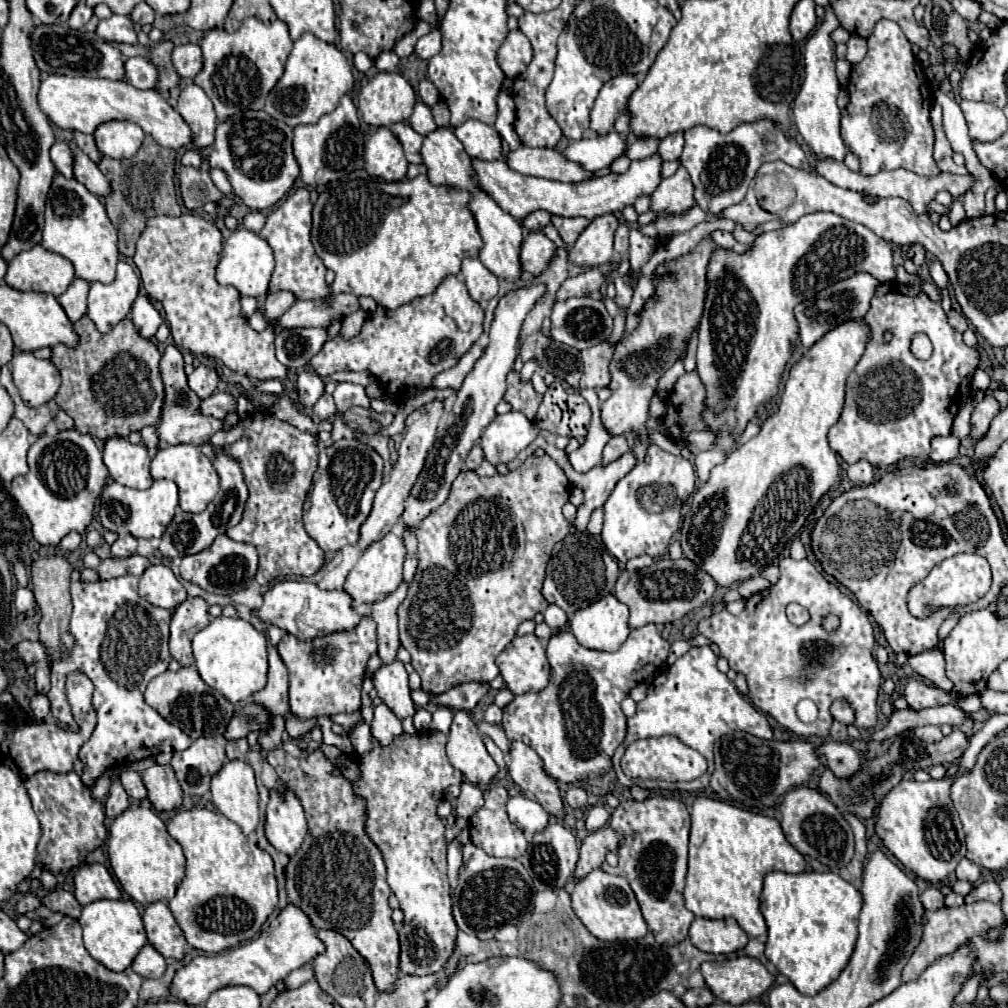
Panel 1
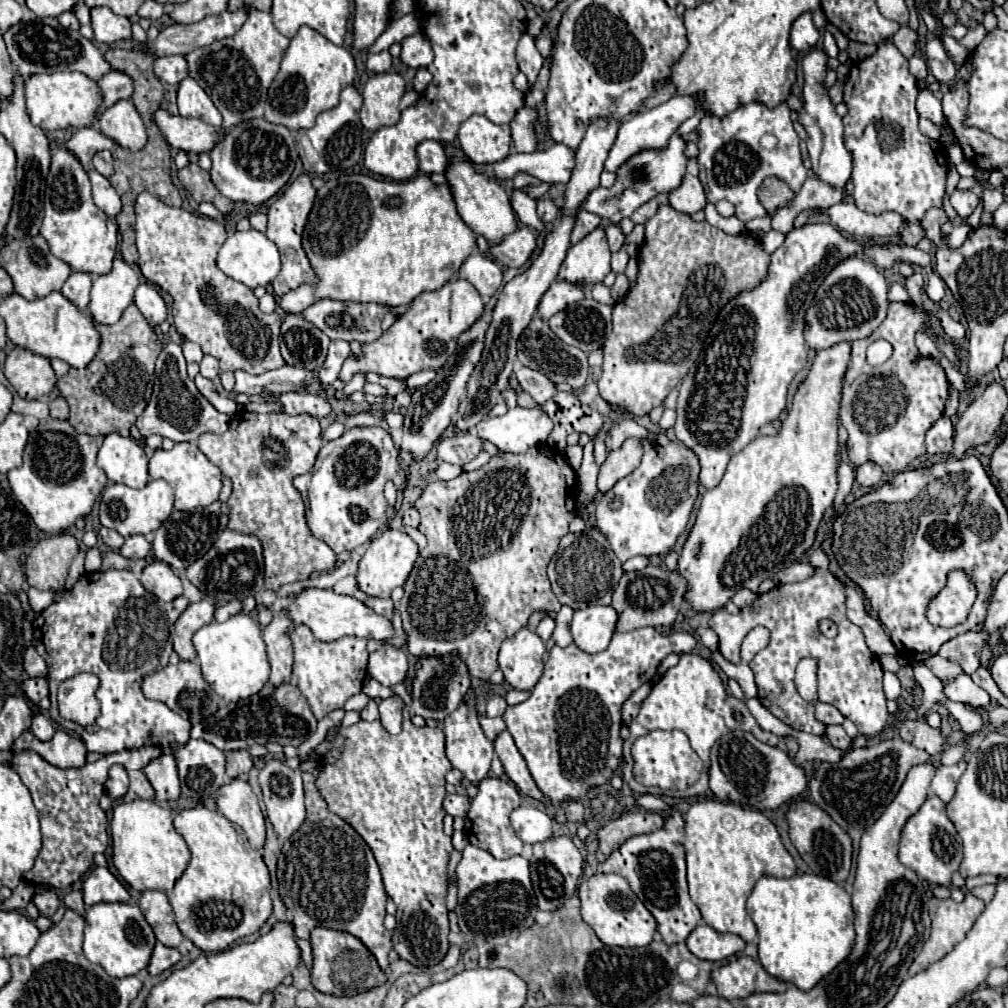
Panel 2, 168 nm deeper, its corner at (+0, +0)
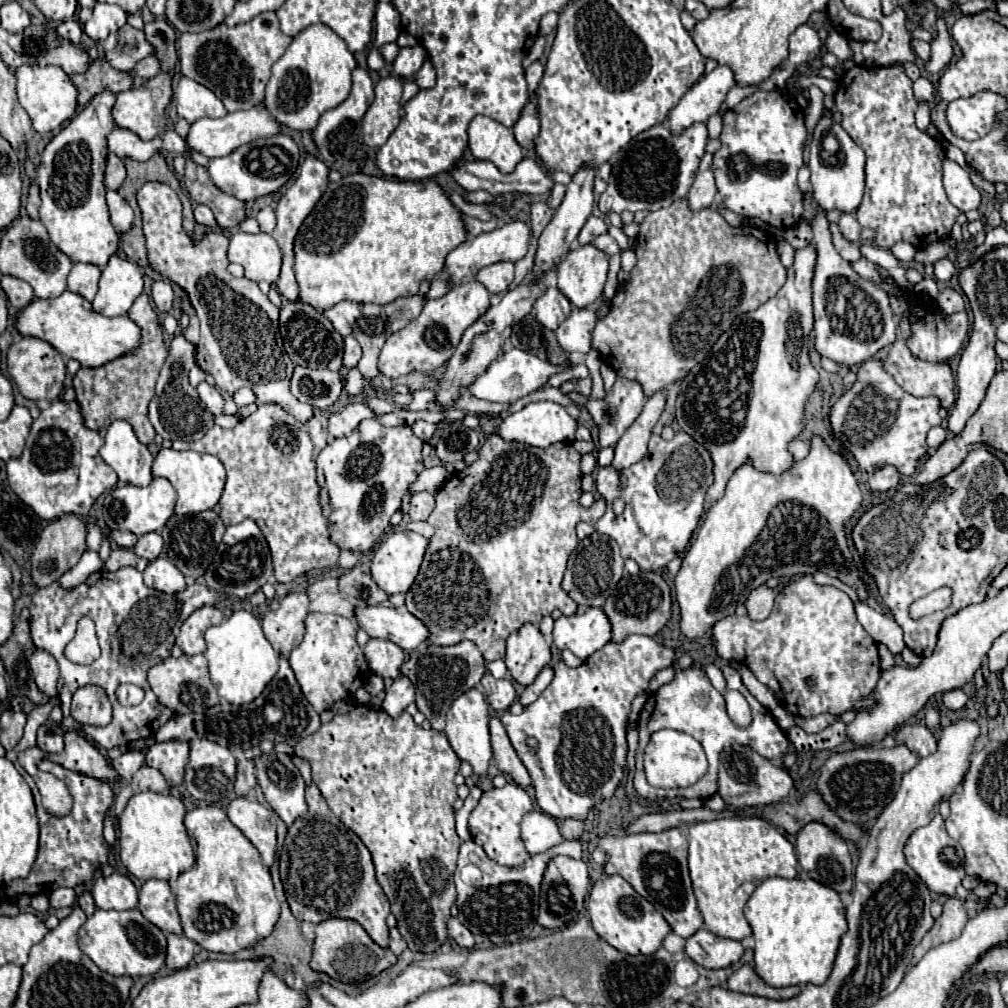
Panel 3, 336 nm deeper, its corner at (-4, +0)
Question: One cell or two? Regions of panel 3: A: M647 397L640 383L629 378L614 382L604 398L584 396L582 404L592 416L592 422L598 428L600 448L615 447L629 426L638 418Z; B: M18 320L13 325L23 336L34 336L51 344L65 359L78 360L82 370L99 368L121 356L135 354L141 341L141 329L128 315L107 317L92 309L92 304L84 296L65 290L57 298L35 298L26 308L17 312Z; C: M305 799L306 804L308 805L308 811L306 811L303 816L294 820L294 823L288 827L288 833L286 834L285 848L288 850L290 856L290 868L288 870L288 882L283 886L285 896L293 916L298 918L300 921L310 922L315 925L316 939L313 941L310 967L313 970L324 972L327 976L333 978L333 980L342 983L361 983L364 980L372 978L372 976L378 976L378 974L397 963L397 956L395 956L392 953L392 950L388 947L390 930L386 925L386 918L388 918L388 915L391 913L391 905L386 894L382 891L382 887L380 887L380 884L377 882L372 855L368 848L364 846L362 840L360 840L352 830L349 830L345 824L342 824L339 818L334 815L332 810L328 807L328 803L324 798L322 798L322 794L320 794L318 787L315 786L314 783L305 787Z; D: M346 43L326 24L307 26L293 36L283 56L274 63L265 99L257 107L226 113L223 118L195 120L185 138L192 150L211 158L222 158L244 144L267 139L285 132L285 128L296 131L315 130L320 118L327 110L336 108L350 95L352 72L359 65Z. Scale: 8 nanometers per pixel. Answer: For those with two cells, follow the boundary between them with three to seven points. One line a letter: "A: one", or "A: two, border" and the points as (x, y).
A: one
B: one
C: two, border (315, 925), (330, 916), (355, 919), (377, 943), (387, 947)
D: two, border (264, 100), (267, 110), (284, 128)

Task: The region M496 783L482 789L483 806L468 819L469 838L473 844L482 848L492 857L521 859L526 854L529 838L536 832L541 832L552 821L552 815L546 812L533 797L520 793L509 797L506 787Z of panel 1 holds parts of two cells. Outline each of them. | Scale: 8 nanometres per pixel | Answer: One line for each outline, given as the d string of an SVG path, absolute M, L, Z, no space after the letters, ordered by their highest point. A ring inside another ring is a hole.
M493 783L482 789L483 806L468 819L469 838L473 844L482 848L482 851L492 857L520 860L526 854L529 838L508 818L507 802L509 793L506 791L506 787L502 783L499 783L500 786L495 786L495 784Z
M525 793L509 797L507 813L510 822L516 824L528 837L533 836L536 832L541 832L553 819L538 801Z

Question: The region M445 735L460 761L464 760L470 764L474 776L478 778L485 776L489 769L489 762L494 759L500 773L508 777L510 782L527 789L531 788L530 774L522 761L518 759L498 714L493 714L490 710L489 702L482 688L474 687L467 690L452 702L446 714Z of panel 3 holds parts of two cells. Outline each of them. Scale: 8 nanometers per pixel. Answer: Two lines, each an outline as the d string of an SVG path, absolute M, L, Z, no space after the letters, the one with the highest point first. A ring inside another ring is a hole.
M474 687L458 696L452 702L446 714L446 739L450 742L450 746L452 746L460 761L468 762L473 769L474 776L478 778L486 775L489 769L488 764L493 759L489 731L489 721L492 714L487 697L480 687Z
M492 714L489 721L489 731L492 757L500 773L508 777L510 782L530 789L532 785L530 774L528 774L522 761L518 759L498 714Z

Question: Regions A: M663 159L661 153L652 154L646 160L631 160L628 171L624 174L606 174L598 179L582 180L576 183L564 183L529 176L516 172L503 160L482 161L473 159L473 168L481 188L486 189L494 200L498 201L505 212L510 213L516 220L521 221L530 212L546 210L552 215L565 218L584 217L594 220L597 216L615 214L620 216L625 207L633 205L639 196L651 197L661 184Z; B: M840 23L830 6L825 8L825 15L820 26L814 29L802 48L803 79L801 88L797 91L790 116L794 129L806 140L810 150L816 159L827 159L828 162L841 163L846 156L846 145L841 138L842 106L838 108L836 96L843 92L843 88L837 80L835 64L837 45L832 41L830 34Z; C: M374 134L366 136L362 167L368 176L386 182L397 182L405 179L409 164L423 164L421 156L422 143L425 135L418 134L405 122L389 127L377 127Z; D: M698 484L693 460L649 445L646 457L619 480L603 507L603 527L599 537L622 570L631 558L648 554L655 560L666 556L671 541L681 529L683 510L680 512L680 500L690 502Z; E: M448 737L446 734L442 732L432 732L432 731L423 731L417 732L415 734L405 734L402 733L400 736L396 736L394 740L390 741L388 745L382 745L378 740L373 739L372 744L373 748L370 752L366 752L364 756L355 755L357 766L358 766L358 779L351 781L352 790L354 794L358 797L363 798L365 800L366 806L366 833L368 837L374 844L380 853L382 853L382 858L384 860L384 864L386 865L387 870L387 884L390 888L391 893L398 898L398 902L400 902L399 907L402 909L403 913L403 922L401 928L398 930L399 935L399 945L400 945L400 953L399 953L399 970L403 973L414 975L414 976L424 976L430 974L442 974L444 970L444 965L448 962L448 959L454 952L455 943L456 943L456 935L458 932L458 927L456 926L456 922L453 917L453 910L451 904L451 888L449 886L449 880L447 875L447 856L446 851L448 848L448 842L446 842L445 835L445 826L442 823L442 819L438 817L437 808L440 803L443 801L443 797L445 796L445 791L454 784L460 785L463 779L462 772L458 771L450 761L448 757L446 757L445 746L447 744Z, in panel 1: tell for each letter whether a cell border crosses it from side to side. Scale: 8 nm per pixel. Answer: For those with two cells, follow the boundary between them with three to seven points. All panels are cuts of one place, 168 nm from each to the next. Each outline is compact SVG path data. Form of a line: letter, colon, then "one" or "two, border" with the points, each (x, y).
A: one
B: one
C: two, border (389, 126), (389, 129), (399, 139), (403, 153), (409, 163)
D: one
E: one

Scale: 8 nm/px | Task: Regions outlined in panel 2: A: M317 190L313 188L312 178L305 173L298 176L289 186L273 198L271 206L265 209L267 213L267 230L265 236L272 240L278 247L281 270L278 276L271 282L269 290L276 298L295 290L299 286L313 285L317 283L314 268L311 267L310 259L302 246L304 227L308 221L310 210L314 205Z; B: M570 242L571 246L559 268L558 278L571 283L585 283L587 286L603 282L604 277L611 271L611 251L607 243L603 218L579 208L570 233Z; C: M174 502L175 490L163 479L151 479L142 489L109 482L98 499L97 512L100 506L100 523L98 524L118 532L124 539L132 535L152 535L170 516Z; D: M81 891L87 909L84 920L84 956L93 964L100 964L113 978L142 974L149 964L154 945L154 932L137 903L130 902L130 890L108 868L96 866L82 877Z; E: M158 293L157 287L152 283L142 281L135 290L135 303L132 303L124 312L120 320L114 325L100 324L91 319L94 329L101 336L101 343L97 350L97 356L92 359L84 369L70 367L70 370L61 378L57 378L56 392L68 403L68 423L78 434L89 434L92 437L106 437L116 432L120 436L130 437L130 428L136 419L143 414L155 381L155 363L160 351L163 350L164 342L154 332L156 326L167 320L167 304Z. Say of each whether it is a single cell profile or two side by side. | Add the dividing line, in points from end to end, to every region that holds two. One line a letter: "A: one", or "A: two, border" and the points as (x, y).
A: one
B: two, border (603, 224), (598, 225), (571, 245)
C: one
D: two, border (129, 902), (99, 901), (86, 908)
E: two, border (135, 303), (138, 311), (153, 329)

